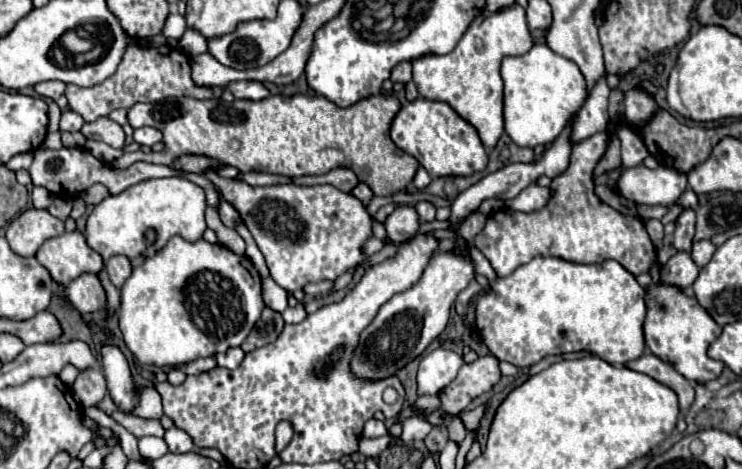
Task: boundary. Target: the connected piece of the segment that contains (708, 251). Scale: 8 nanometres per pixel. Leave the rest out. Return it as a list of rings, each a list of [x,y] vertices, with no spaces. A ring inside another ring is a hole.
[[[700,240],[700,242],[692,244],[690,256],[702,268],[702,266],[706,266],[710,262],[710,258],[714,256],[714,250],[716,250],[716,246],[710,240]]]

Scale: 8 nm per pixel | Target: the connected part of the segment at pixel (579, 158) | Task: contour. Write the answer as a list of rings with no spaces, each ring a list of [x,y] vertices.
[[[588,140],[572,148],[570,166],[562,176],[552,180],[552,198],[542,210],[524,214],[504,208],[486,220],[484,230],[474,238],[474,246],[490,260],[498,276],[510,276],[518,266],[530,262],[538,254],[578,264],[616,260],[636,276],[650,272],[656,262],[656,250],[644,222],[634,216],[620,214],[594,194],[594,184],[586,180],[586,154]]]

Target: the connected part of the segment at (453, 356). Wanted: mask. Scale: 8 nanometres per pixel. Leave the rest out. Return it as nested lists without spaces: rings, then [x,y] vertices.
[[[443,347],[426,354],[418,368],[418,394],[440,394],[456,378],[463,364],[462,356]]]

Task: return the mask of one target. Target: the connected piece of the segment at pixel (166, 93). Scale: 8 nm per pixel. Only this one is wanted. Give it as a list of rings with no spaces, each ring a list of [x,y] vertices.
[[[140,44],[128,46],[118,70],[104,80],[98,86],[92,88],[80,88],[74,84],[68,84],[66,98],[70,102],[70,108],[80,114],[86,122],[94,122],[102,116],[108,116],[116,108],[132,108],[138,102],[160,102],[170,96],[192,96],[192,98],[218,98],[222,94],[220,88],[196,88],[190,78],[190,60],[186,54],[170,54],[168,46],[162,48],[146,48]]]

